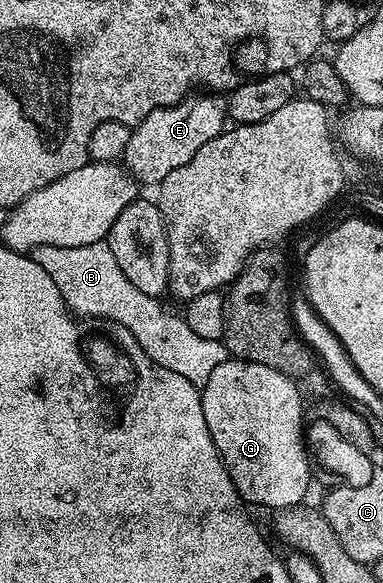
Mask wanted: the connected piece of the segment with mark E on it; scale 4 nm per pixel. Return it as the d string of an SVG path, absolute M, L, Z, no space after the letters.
M203 91L198 95L184 97L176 105L161 107L149 115L141 124L131 130L129 147L125 147L121 158L128 173L140 183L152 181L158 183L169 175L169 171L177 171L177 167L189 163L209 139L222 133L228 124L227 107L222 96L211 91Z

